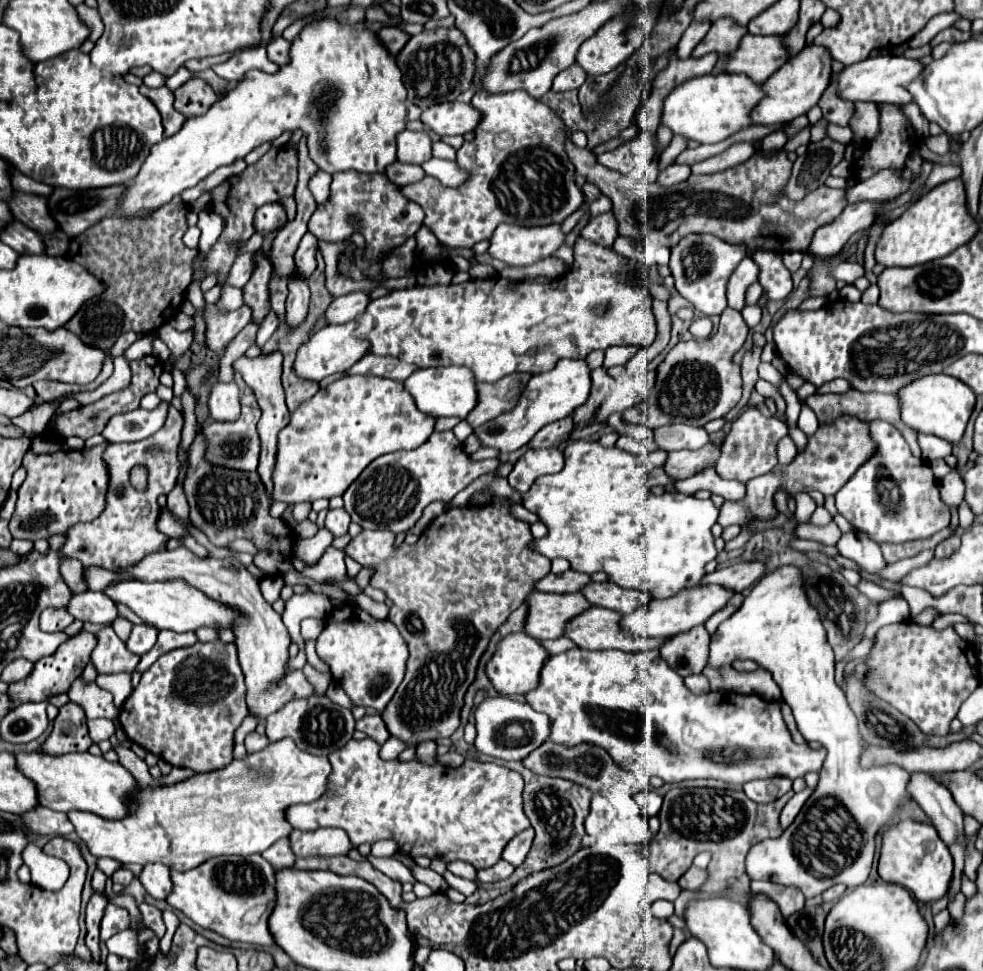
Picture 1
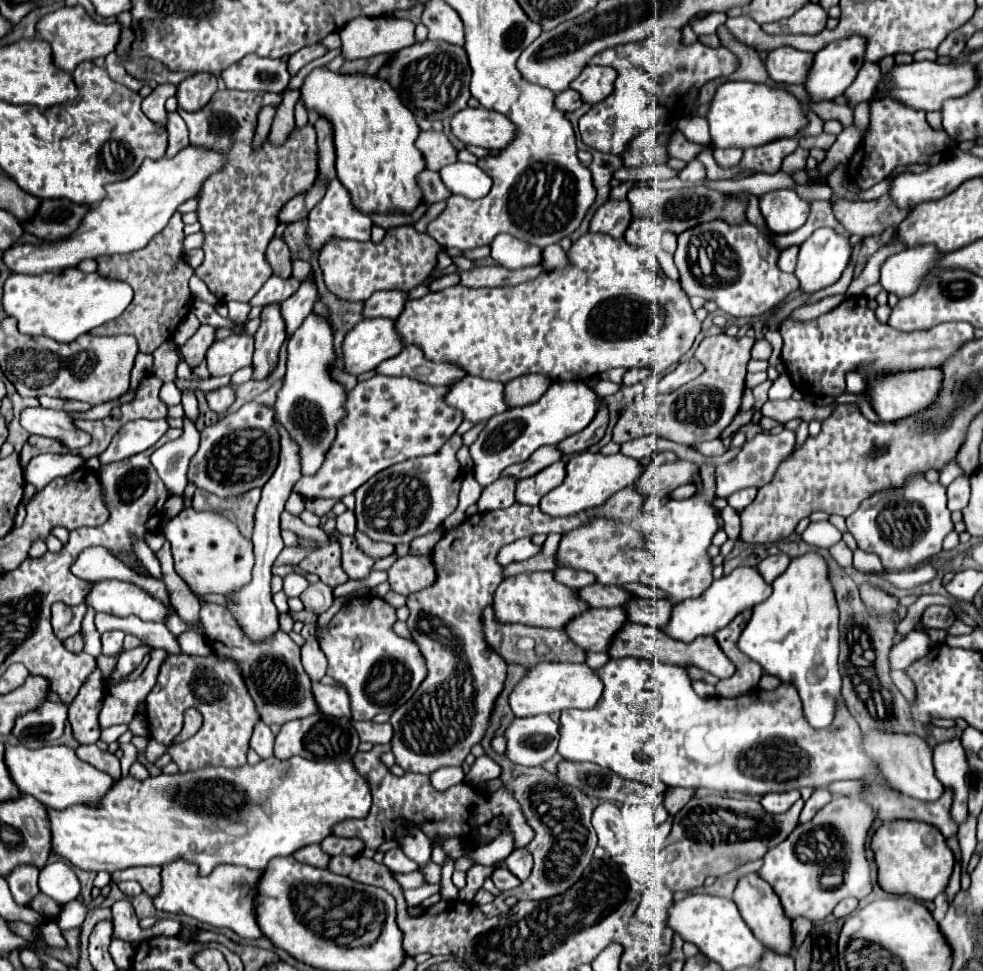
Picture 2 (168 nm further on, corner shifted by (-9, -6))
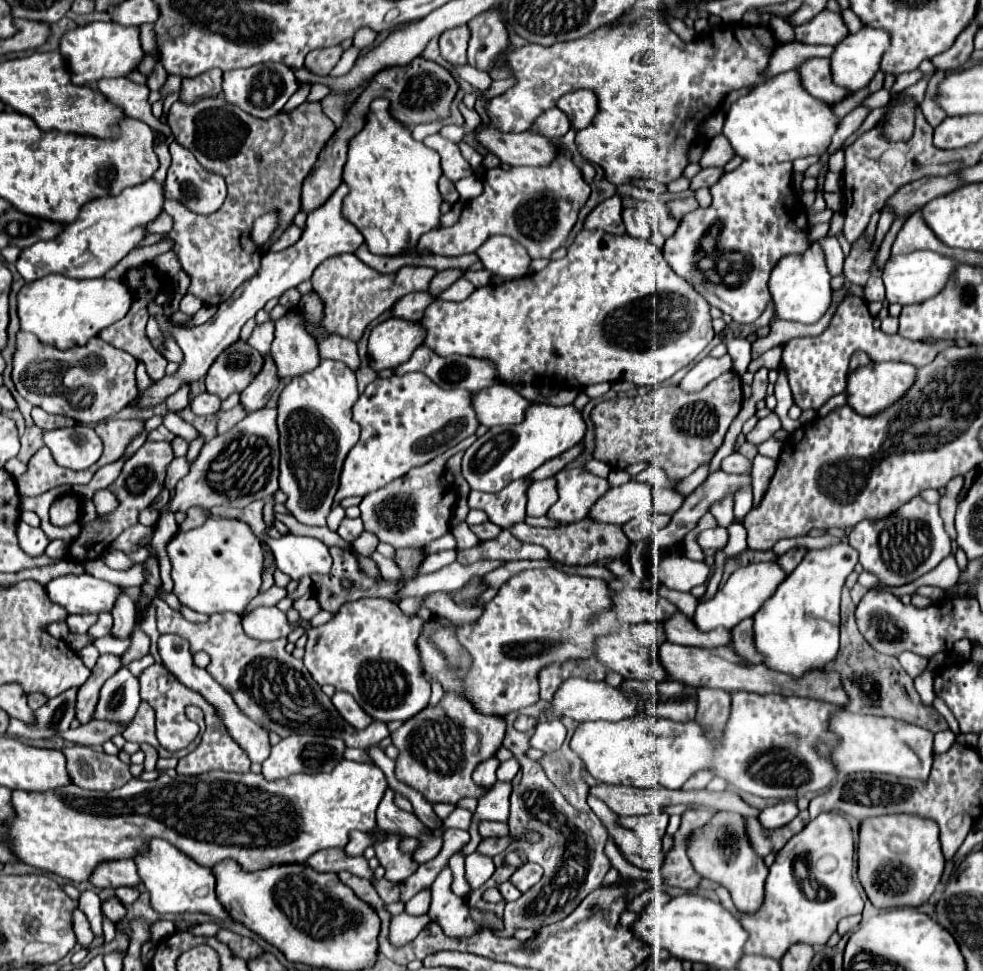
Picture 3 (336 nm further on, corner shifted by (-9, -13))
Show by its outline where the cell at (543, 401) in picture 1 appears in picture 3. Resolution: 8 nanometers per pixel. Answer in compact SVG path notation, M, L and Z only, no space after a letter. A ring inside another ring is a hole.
M532 404L526 412L522 424L516 426L494 426L482 438L478 438L462 458L462 476L472 490L480 492L500 492L514 480L526 478L544 462L556 458L558 454L576 446L586 432L586 424L580 412L568 406L546 406Z

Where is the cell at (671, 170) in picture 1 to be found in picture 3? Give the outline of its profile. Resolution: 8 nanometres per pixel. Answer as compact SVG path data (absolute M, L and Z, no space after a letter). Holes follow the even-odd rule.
M704 168L704 170L700 170L694 178L692 178L692 190L698 190L698 188L710 188L710 186L714 186L718 180L720 180L720 176L724 174L724 168Z

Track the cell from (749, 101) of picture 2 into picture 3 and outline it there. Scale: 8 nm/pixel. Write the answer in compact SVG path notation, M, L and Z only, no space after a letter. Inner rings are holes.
M790 70L766 80L746 96L738 98L726 116L724 136L730 140L738 156L760 164L776 164L826 152L838 122L840 120L832 106L806 94L802 82L798 82L798 70Z

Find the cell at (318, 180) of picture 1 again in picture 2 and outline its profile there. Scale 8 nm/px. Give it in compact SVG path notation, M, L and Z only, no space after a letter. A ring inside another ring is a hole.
M332 179L328 183L326 195L310 211L308 219L310 219L308 233L312 249L320 249L330 237L354 241L370 239L372 219L350 207L350 193L346 191L346 187L342 187L338 179Z

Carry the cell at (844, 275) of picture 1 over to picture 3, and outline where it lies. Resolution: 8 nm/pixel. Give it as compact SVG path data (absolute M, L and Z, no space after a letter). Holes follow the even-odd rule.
M930 250L912 252L912 254L904 254L904 256L892 256L886 262L884 272L882 272L882 280L884 280L884 286L886 286L886 300L890 304L898 302L902 306L928 300L930 296L938 294L946 286L946 282L948 282L950 274L954 272L956 266L958 266L956 260L940 256L940 254L930 252Z

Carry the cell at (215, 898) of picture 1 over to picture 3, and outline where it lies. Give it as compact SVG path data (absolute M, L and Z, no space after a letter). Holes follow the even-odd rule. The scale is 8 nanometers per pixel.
M150 838L146 840L148 850L144 854L138 854L134 858L138 866L138 876L142 878L142 884L152 896L152 906L158 912L166 914L182 914L182 912L204 912L218 920L230 918L228 912L222 908L222 904L216 898L214 892L214 876L212 870L206 866L198 866L192 858L182 854L176 846L162 838Z

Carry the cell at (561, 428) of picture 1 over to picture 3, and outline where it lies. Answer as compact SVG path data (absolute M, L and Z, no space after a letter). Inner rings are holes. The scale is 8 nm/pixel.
M518 480L506 486L506 490L500 490L496 494L486 494L486 492L470 492L468 494L468 508L478 508L484 510L490 518L500 528L510 528L512 522L524 522L526 512L526 490L530 482Z

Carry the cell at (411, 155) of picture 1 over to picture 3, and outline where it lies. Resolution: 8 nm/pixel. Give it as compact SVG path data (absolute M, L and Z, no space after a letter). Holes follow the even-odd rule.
M434 134L434 136L428 136L424 140L424 144L430 148L430 150L436 150L440 154L440 160L442 160L442 172L448 180L456 182L456 180L462 180L466 176L472 176L472 168L470 164L464 160L458 144L446 140L442 134Z

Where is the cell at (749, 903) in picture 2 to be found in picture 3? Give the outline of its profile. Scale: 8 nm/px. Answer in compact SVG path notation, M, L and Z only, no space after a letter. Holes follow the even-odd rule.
M716 812L712 816L712 820L706 826L702 826L702 830L698 830L698 834L694 834L694 838L690 840L688 858L702 878L722 884L732 894L732 900L740 912L756 912L762 906L764 880L768 876L768 866L764 864L764 860L758 854L754 854L754 848L750 846L750 838L746 838L746 818L744 816L740 816L736 812Z

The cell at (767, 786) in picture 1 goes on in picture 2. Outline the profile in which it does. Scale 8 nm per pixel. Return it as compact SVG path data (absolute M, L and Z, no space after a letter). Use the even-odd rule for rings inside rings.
M786 791L786 793L766 793L762 795L762 807L768 811L768 813L784 813L788 811L794 801L800 799L800 791Z

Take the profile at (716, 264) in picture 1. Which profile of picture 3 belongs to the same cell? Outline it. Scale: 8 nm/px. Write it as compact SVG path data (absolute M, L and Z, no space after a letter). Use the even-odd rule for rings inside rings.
M744 160L736 170L726 172L710 188L712 204L686 214L676 232L664 244L664 258L676 274L686 278L708 302L730 314L736 322L754 322L768 302L768 278L776 262L786 254L804 254L808 242L808 212L792 182L792 164L762 166ZM714 236L714 266L702 268L698 260L700 240Z

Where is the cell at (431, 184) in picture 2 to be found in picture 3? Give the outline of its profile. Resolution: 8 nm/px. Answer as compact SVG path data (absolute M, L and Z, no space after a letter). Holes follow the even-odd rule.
M440 178L440 194L442 194L442 198L444 198L444 202L448 202L448 204L454 204L460 196L456 196L456 186L454 186L454 182L450 182L448 178Z

